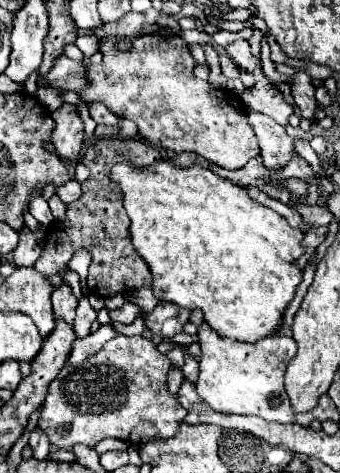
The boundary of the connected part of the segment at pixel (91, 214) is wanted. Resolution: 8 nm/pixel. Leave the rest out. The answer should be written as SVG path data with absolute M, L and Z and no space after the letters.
M133 138L97 140L95 144L91 144L85 150L85 156L81 160L81 164L91 170L91 176L81 184L83 186L81 198L67 206L67 216L63 222L55 222L47 228L47 240L43 244L41 258L33 266L41 276L45 278L53 274L61 276L61 270L67 268L75 252L89 250L93 258L89 266L89 290L95 296L109 298L119 292L151 286L149 268L133 250L133 244L129 238L129 218L123 210L121 192L109 180L109 170L113 162L121 162L121 158L135 162L135 166L149 166L151 162L157 162L161 156L151 144L145 144Z

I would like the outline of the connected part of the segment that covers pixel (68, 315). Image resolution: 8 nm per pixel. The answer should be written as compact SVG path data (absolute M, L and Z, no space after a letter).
M63 282L61 288L53 290L53 314L55 320L65 320L67 324L73 324L75 318L75 308L77 308L77 298L71 294L69 286Z

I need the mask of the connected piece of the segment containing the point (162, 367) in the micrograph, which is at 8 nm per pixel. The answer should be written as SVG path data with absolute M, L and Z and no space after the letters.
M117 334L97 354L83 360L79 366L63 366L61 374L49 384L49 392L37 422L37 428L47 434L51 446L71 450L75 444L93 448L103 438L119 438L131 444L145 444L155 436L171 438L177 432L177 422L185 418L185 408L167 388L167 372L171 362L155 344L143 336Z

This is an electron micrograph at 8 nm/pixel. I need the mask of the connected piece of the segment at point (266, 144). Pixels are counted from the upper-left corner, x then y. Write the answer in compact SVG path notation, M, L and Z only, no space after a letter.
M245 110L249 124L253 126L259 146L261 146L261 156L263 156L263 164L271 170L281 168L283 164L289 162L289 154L295 152L293 148L293 140L291 136L287 136L285 128L277 122L273 122L273 118L269 118L267 114L255 112L255 110Z

